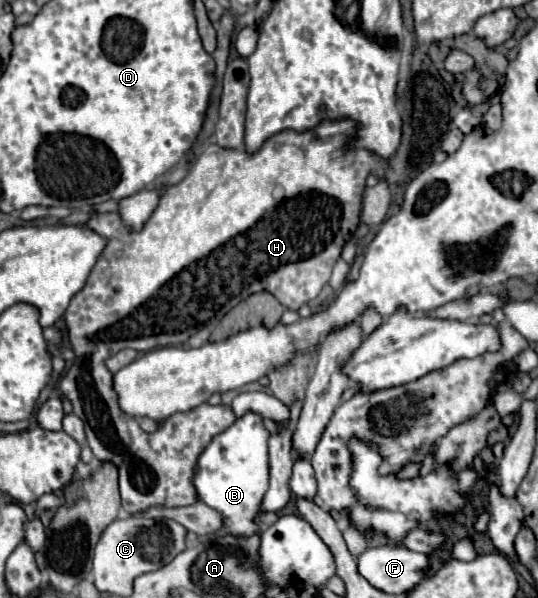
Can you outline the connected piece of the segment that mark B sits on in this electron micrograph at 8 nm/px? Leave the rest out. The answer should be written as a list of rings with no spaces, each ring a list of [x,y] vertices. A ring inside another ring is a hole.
[[[250,411],[218,433],[196,461],[194,487],[198,501],[216,509],[222,525],[234,537],[252,537],[260,531],[256,517],[262,513],[260,505],[268,489],[268,439],[270,431],[264,427],[264,417]]]

